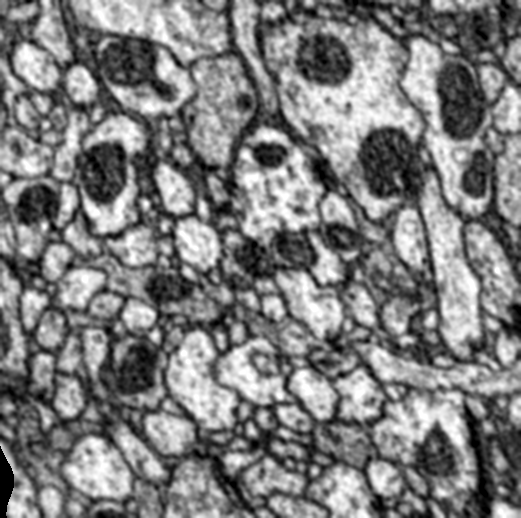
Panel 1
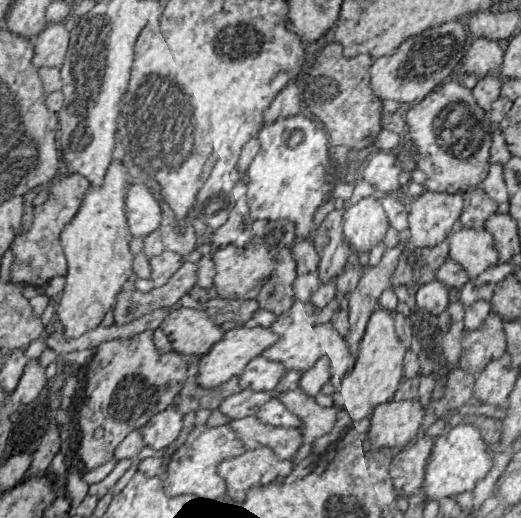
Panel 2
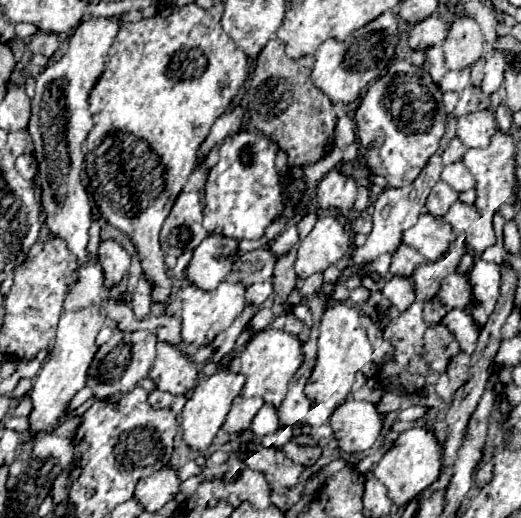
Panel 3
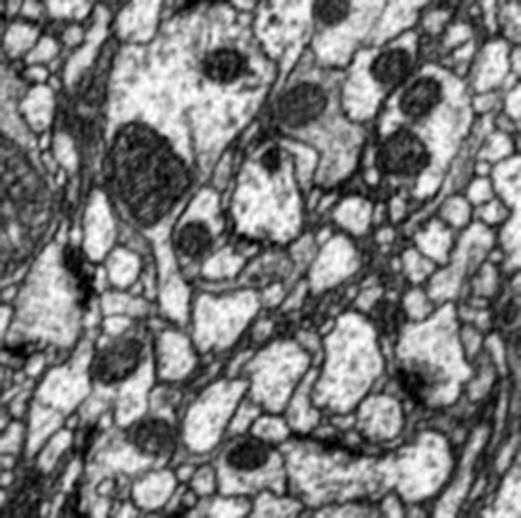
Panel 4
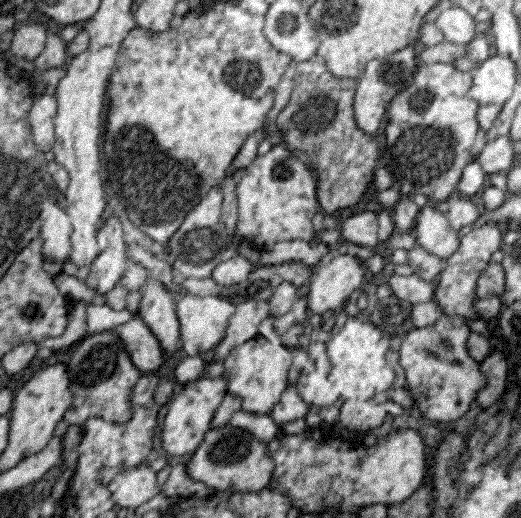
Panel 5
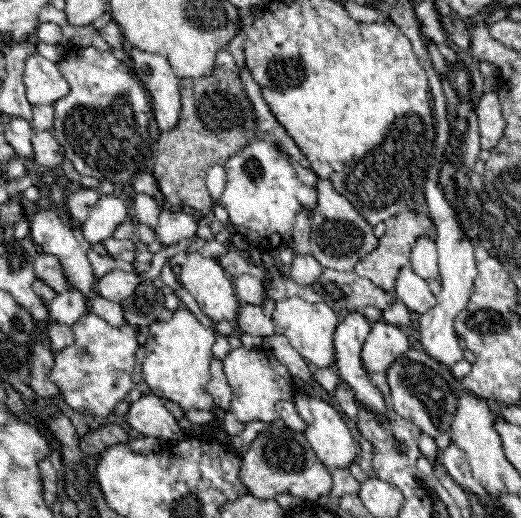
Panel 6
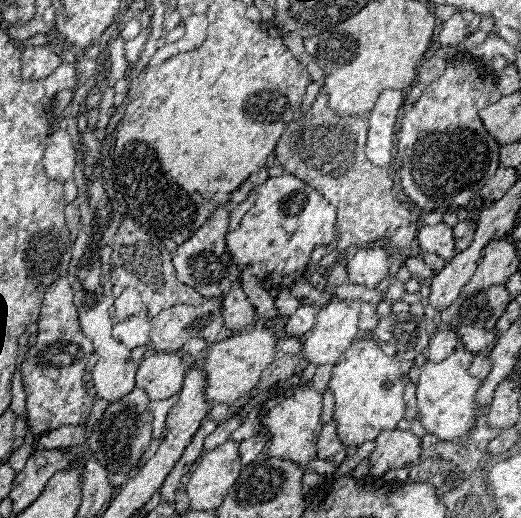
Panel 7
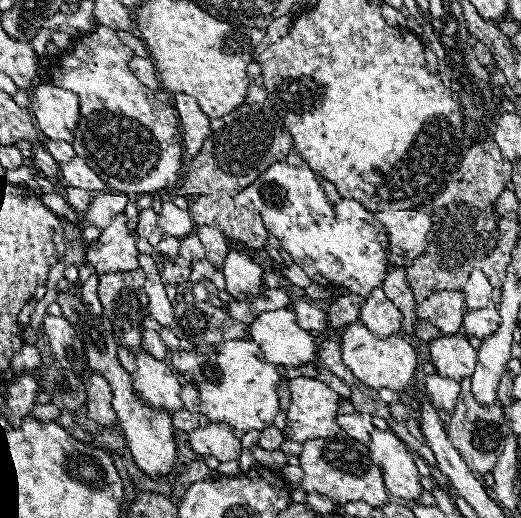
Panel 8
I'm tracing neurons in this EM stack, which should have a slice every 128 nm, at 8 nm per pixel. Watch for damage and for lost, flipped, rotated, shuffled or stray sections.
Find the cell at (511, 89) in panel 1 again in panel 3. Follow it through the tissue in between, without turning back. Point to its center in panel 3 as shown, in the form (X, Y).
(18, 143)

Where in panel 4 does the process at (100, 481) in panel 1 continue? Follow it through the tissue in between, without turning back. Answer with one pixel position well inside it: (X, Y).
(321, 473)

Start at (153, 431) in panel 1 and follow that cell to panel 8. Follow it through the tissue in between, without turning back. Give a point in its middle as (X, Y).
(218, 440)

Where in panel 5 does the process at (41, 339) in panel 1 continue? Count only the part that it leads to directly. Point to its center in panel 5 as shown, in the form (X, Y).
(490, 282)

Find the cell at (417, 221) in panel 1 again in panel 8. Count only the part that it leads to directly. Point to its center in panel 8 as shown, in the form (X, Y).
(481, 323)

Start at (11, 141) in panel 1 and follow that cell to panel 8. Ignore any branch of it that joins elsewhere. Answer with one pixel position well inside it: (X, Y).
(77, 174)

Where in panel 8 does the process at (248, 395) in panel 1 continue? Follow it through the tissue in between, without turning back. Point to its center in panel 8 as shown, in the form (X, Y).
(311, 413)

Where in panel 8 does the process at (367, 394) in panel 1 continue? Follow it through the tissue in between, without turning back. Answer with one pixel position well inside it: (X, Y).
(452, 357)

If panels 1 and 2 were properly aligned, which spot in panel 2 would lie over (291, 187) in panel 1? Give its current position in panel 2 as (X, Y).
(279, 165)

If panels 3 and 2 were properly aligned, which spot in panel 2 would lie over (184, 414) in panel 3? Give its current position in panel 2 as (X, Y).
(190, 362)

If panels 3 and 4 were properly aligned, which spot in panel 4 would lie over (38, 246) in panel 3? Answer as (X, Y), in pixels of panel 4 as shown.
(59, 235)

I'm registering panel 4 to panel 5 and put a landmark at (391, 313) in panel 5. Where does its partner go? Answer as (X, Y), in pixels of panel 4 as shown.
(380, 307)

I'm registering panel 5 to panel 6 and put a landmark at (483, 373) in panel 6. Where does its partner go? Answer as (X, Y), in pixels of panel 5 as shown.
(26, 367)

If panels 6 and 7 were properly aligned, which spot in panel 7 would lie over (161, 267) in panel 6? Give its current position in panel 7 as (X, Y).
(391, 299)

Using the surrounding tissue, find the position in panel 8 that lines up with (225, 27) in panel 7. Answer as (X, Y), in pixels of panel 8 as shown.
(344, 8)

